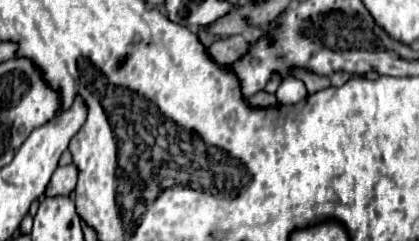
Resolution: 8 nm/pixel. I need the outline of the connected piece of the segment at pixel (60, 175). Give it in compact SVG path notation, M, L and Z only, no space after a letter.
M68 164L68 166L56 168L44 194L46 196L70 196L74 188L76 188L76 166Z

